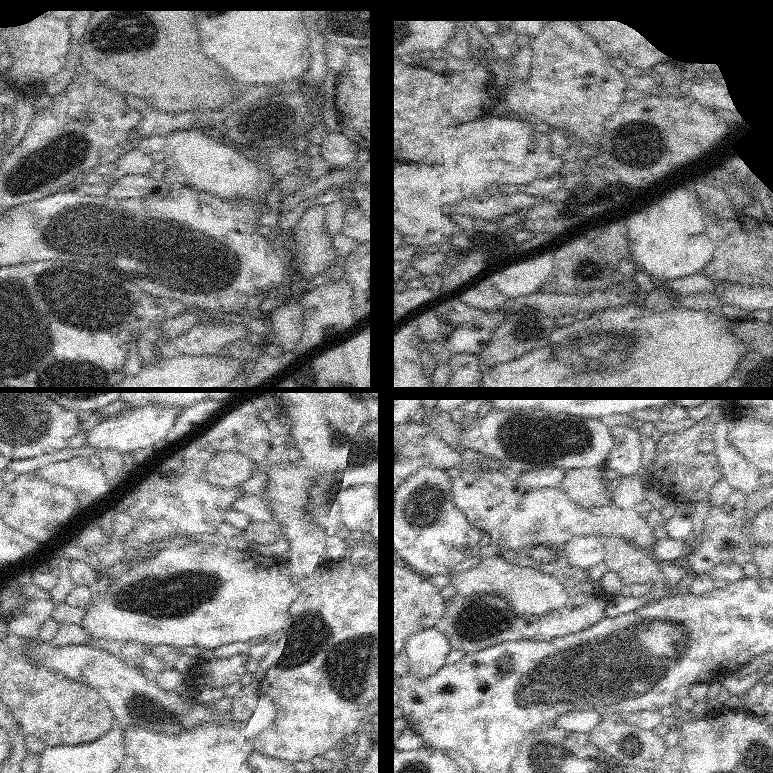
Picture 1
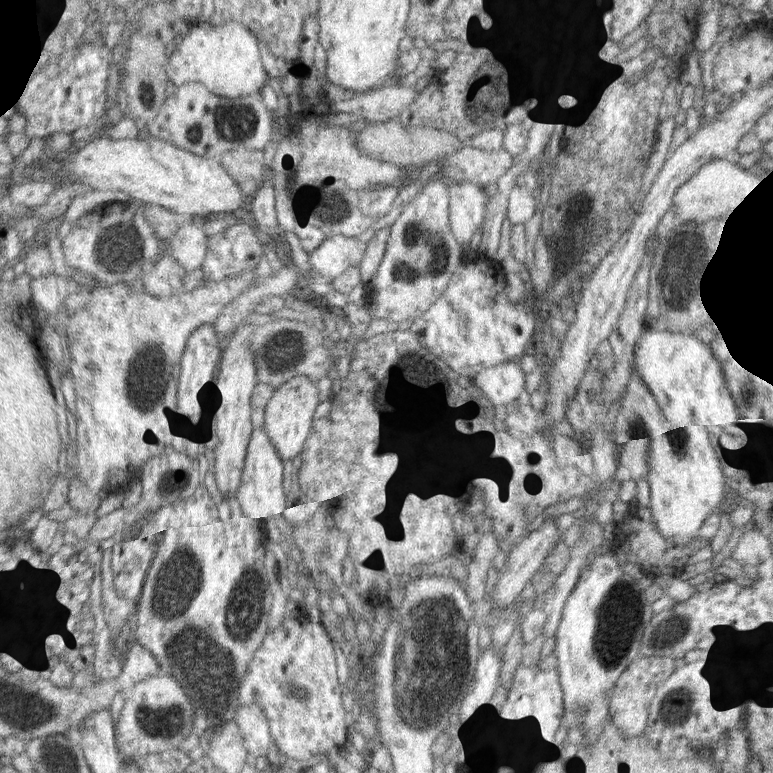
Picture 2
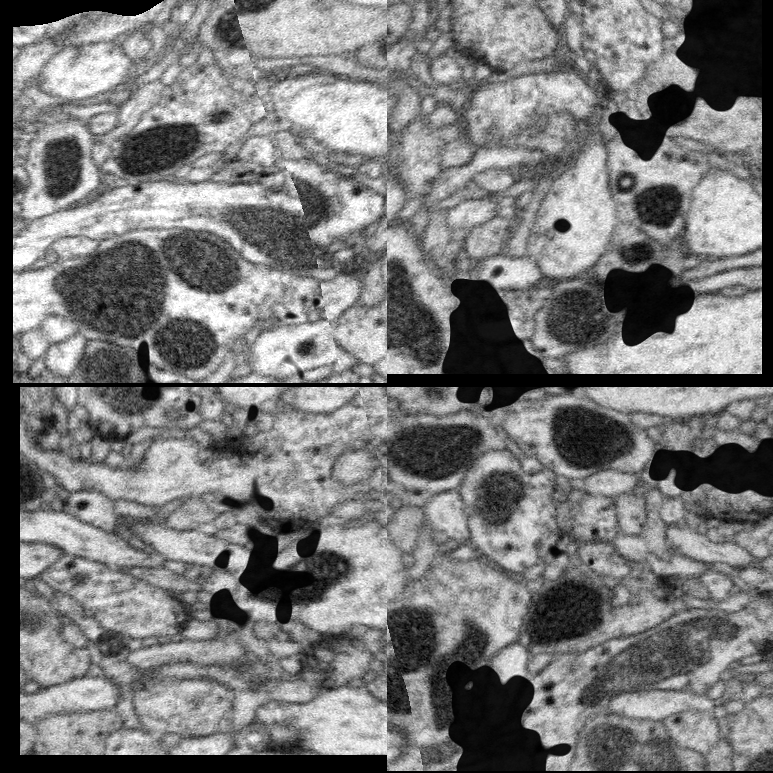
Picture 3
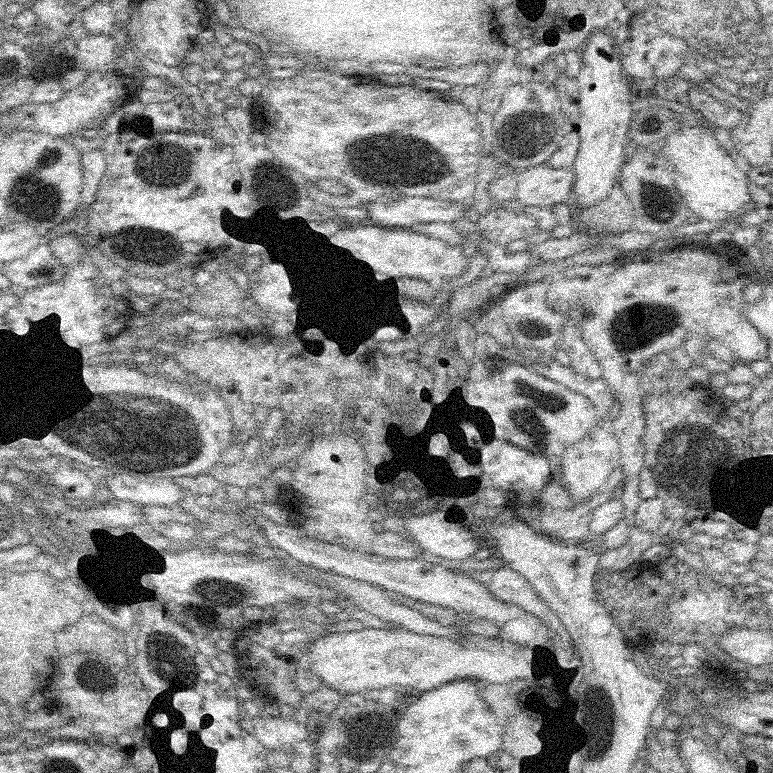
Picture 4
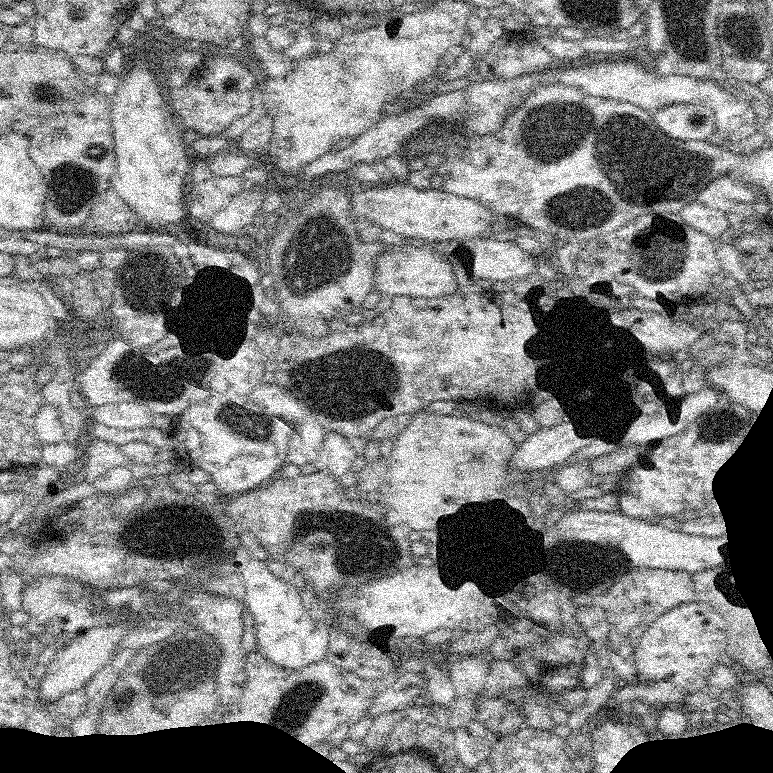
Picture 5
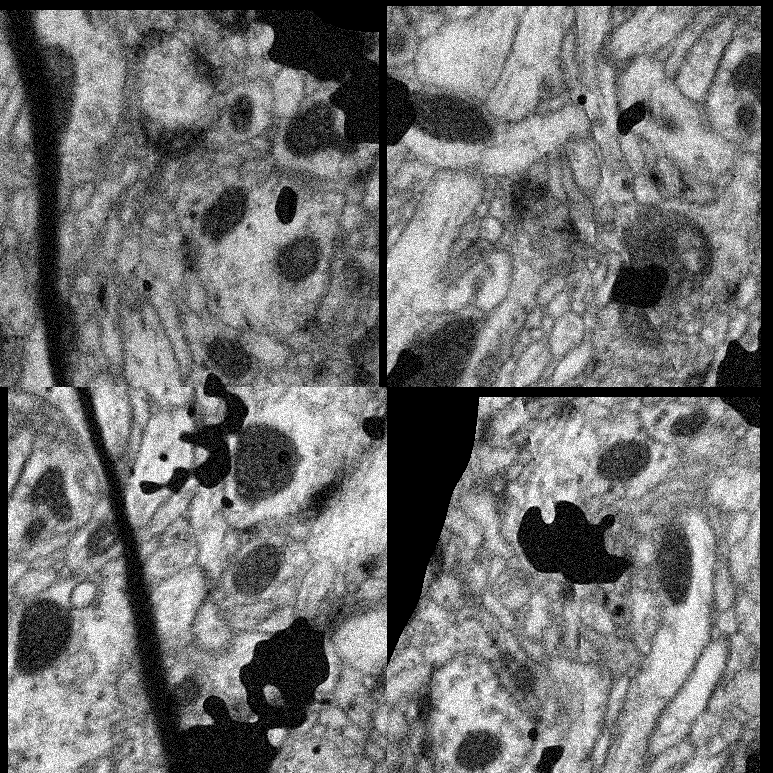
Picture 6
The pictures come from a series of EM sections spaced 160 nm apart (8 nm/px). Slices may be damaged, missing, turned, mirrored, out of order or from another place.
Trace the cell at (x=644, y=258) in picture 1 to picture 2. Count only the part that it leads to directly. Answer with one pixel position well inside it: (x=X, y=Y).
(x=228, y=62)

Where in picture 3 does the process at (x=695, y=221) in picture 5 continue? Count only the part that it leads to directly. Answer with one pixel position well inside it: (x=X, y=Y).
(x=64, y=359)

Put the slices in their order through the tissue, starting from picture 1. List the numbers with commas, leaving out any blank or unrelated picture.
1, 3, 5, 2, 4, 6

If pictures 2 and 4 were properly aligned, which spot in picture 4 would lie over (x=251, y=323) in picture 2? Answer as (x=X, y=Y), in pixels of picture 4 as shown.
(x=440, y=256)

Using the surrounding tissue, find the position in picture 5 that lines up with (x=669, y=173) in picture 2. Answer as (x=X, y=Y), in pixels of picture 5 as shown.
(x=97, y=628)

